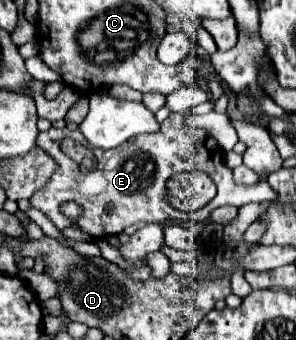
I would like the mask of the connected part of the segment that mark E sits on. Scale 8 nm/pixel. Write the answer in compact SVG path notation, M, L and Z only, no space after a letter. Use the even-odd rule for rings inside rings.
M169 114L169 118L161 124L161 128L155 134L135 136L117 150L103 152L99 148L91 148L91 144L85 140L85 136L79 130L71 132L67 128L63 128L63 130L51 128L47 132L39 132L37 146L55 158L55 162L59 164L59 170L51 176L51 180L47 182L45 188L41 188L39 192L33 194L33 198L31 198L33 208L41 210L59 230L77 226L77 228L81 228L81 232L89 234L91 238L117 236L127 226L133 226L137 222L159 222L159 220L205 222L209 218L211 210L215 210L217 206L233 204L239 208L249 202L263 202L263 200L275 198L273 188L265 180L255 186L247 186L247 188L235 186L231 168L225 164L219 142L211 136L209 130L193 130L191 126L187 126L185 116L181 116L181 114ZM65 138L83 142L83 146L87 146L97 156L97 170L83 174L79 170L79 166L59 148L61 140L65 140ZM185 170L207 172L213 178L213 182L217 184L217 196L207 206L203 206L199 212L191 212L191 214L181 212L171 206L171 202L167 200L167 186L165 186L173 174L179 174ZM65 200L73 200L85 208L85 212L81 214L79 220L73 222L59 212L59 206Z

